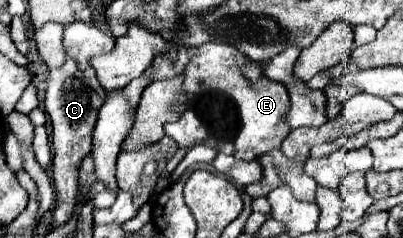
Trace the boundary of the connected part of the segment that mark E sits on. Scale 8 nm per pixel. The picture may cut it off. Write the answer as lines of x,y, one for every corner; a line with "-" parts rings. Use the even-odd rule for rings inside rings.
209,41
199,47
187,49
191,63
185,69
185,83
183,89
187,93
201,93
209,89
225,91
229,93
241,115
241,131
235,139
235,157
253,161
255,157
259,159
263,153
269,153
271,149
281,147
283,139
289,135
291,127
287,125
287,113
289,113
289,95
287,89
281,83
267,81
265,77
259,81
259,85
247,85
243,81
243,75
239,73
239,65
247,61
243,53
239,53
233,45
227,45
223,42

